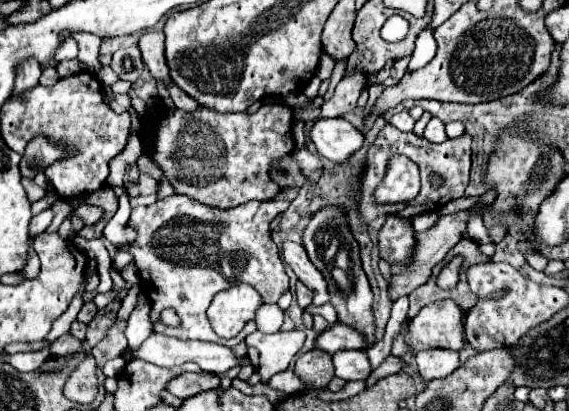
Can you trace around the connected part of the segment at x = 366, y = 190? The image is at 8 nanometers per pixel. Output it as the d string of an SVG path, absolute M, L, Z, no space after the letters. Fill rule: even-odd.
M385 125L383 131L379 133L379 137L375 139L375 143L369 149L367 167L365 167L363 177L361 177L361 191L359 191L361 217L367 223L371 223L375 217L379 217L383 213L405 215L405 217L415 217L415 215L421 215L421 213L433 213L433 211L441 209L445 203L449 203L453 199L459 199L465 193L465 189L469 185L469 169L471 169L471 137L467 133L463 133L457 139L447 139L441 145L433 145L427 139L417 137L413 131L411 133L401 133L399 129L393 129L391 125ZM393 155L405 155L419 167L419 171L421 171L421 191L411 201L379 205L373 199L373 189L375 189L375 185L379 185L379 181L383 181L383 173L387 171L387 161ZM431 175L439 175L443 179L443 183L439 187L433 187L431 185Z

